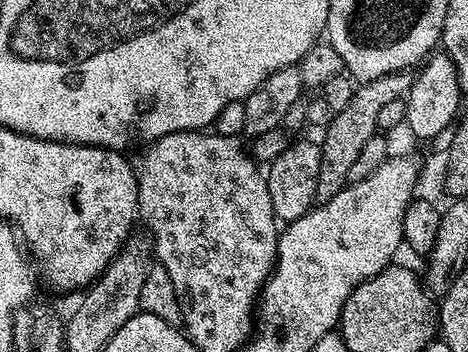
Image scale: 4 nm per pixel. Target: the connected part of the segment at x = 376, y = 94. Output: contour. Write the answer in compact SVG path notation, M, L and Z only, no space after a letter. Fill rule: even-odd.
M412 71L392 72L383 78L364 81L358 85L352 94L352 98L344 106L343 110L334 113L333 120L323 130L323 140L320 139L319 177L316 182L316 194L314 203L326 204L342 191L349 182L349 174L352 163L359 158L364 143L369 142L378 133L378 118L383 106L387 102L395 102L409 95L415 79Z

